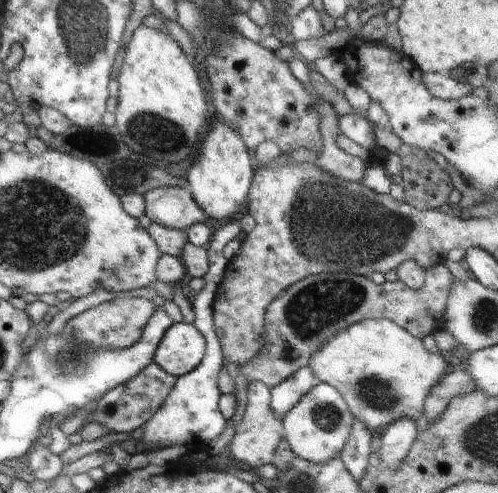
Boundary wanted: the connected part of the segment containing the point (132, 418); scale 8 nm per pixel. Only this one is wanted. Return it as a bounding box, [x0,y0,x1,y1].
[90,361,176,432]

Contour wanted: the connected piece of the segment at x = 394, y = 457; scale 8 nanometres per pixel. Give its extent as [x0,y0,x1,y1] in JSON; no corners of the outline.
[376,417,418,469]

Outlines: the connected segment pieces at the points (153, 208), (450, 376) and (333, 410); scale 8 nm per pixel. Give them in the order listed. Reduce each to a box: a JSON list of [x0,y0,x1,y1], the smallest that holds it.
[[144,187,210,231],[424,370,475,423],[281,383,354,463]]

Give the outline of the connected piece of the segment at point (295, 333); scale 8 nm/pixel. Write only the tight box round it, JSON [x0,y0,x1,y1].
[237,262,455,388]

